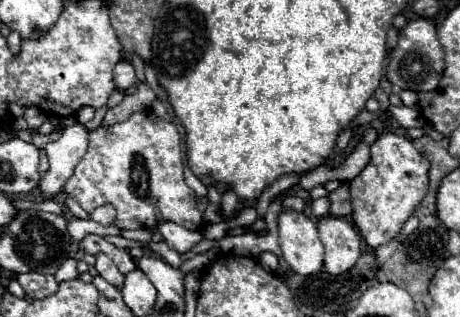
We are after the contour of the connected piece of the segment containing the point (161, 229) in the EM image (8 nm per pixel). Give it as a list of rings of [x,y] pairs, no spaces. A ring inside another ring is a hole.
[[[158,222],[152,232],[158,232],[162,234],[164,242],[176,250],[176,252],[188,252],[190,248],[194,248],[200,240],[202,240],[202,234],[200,232],[190,232],[174,222]]]

